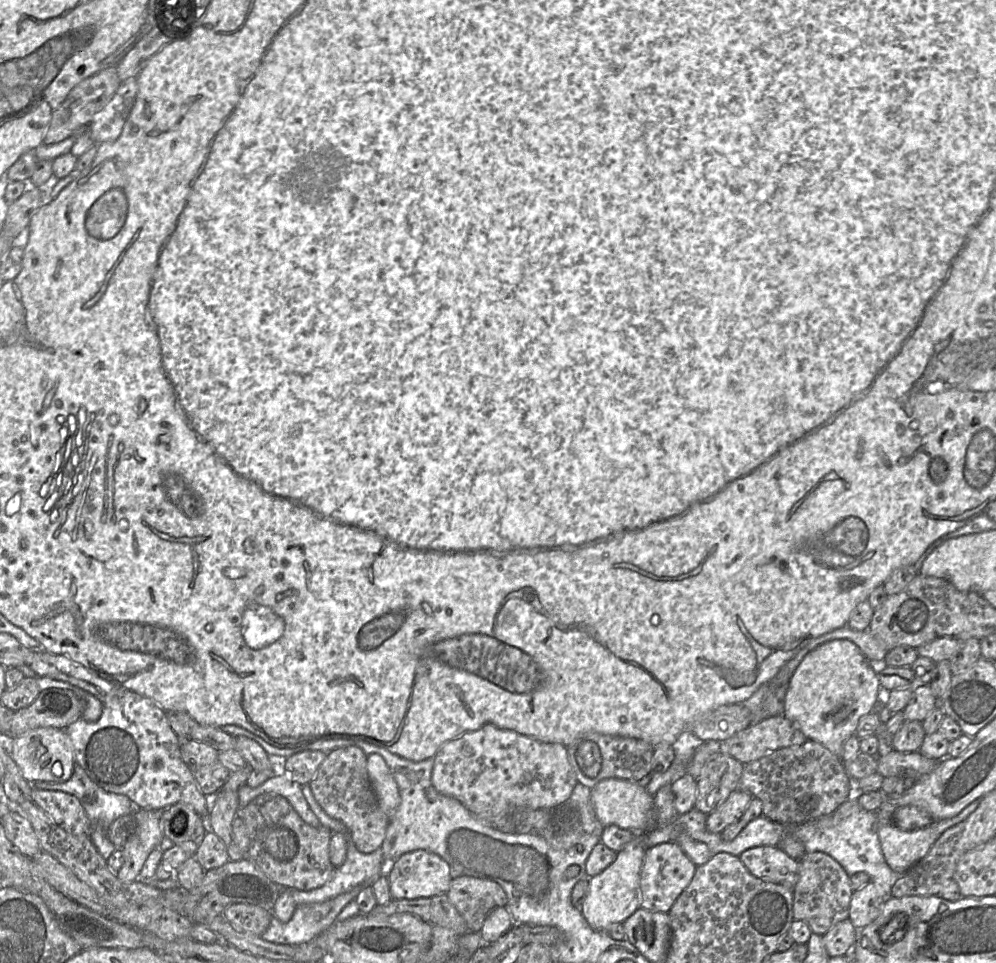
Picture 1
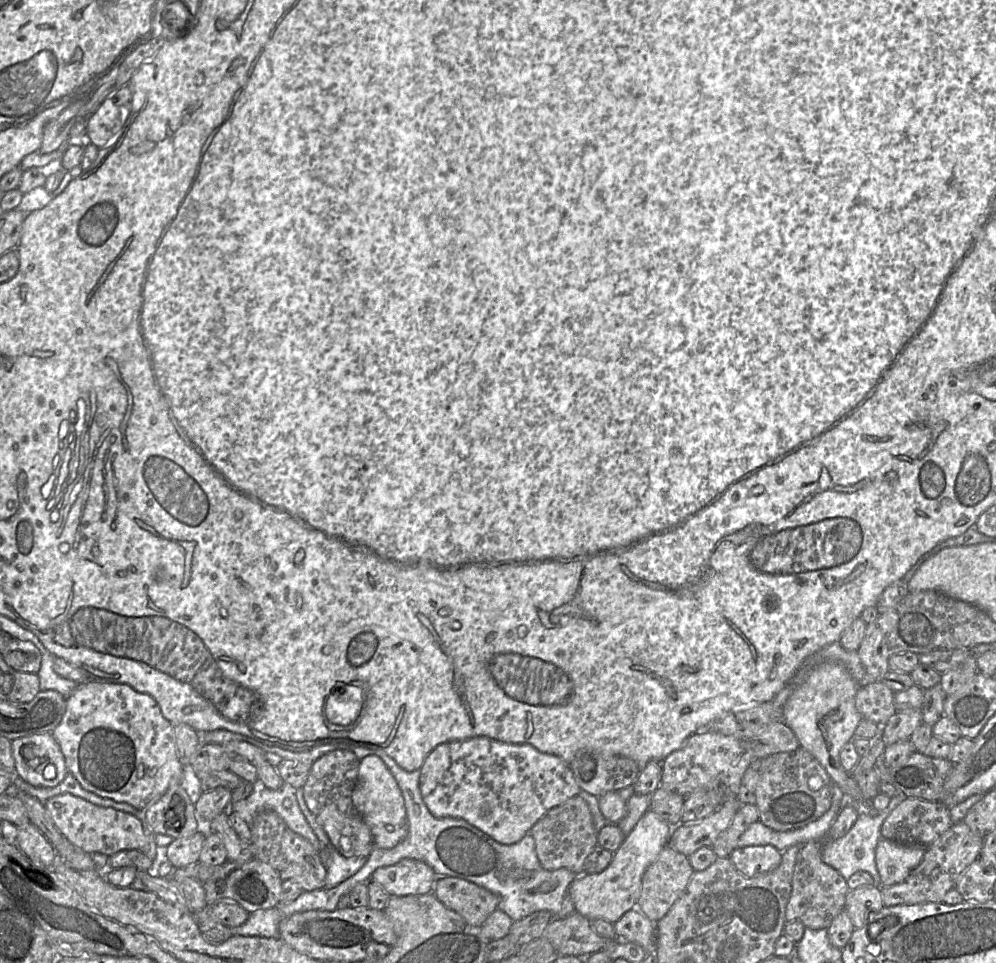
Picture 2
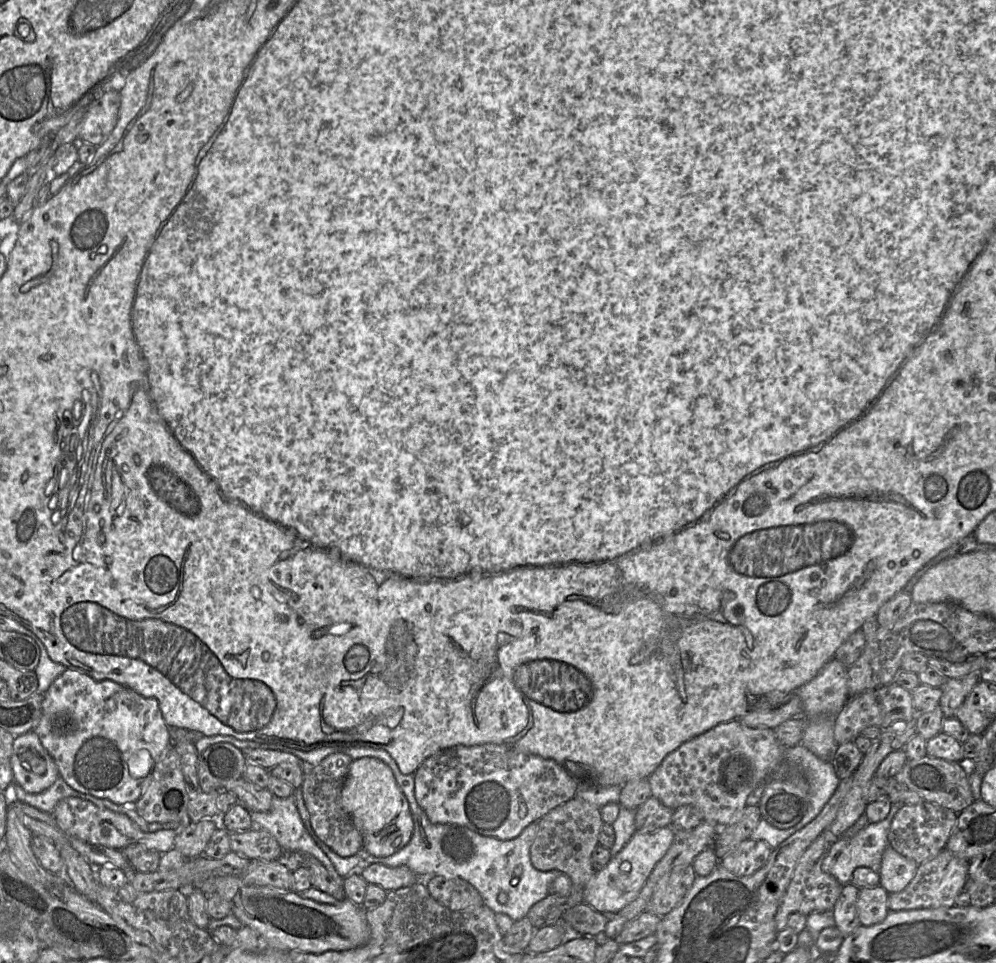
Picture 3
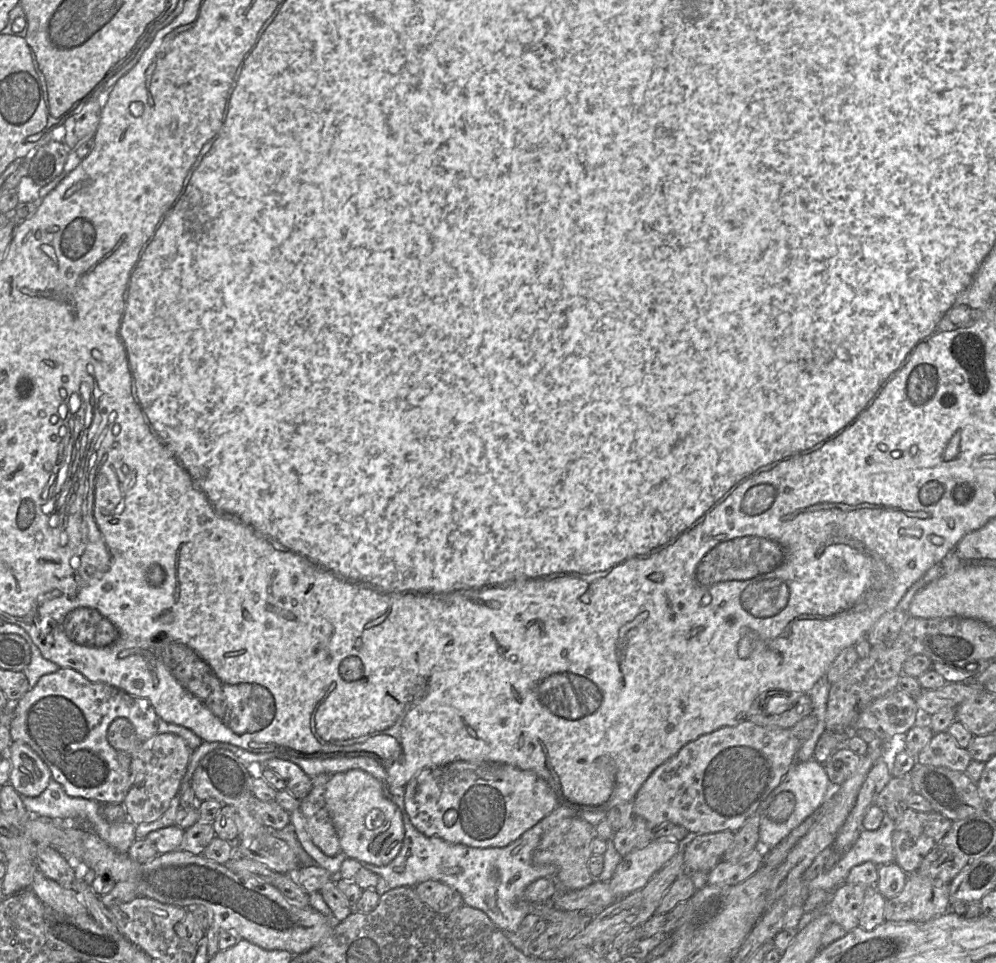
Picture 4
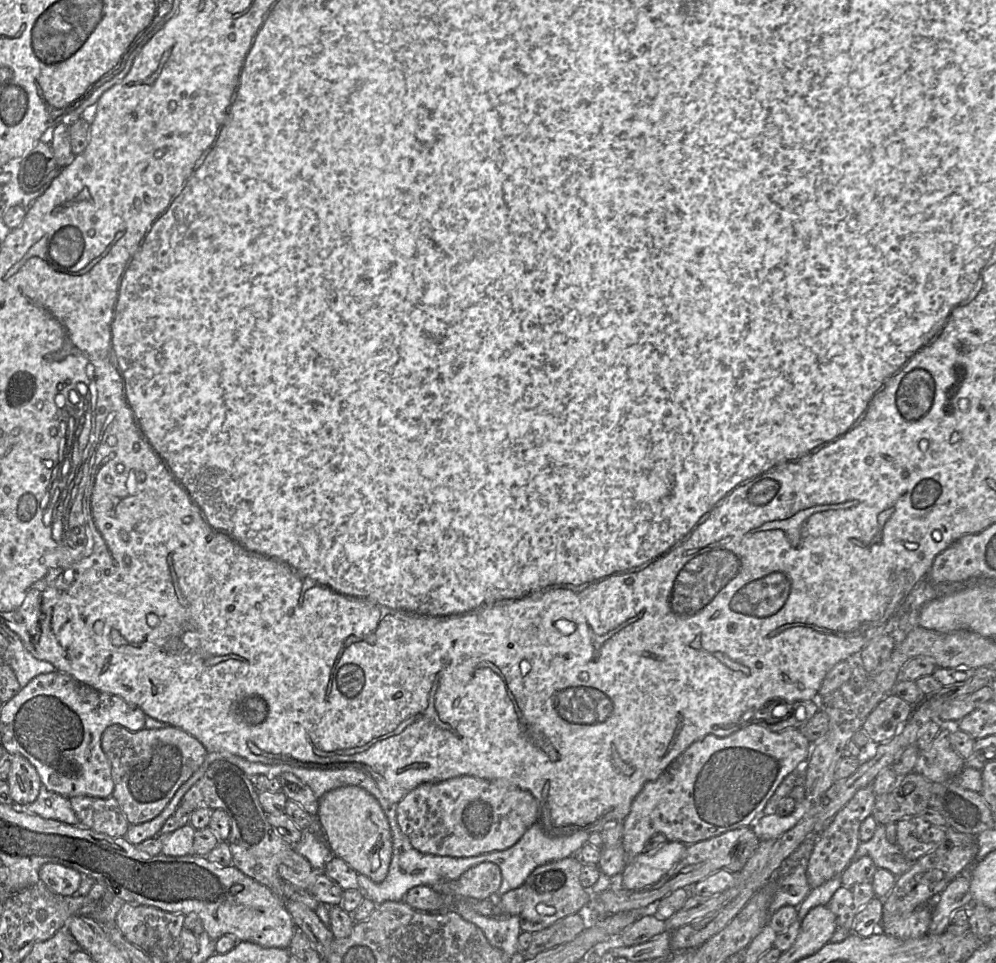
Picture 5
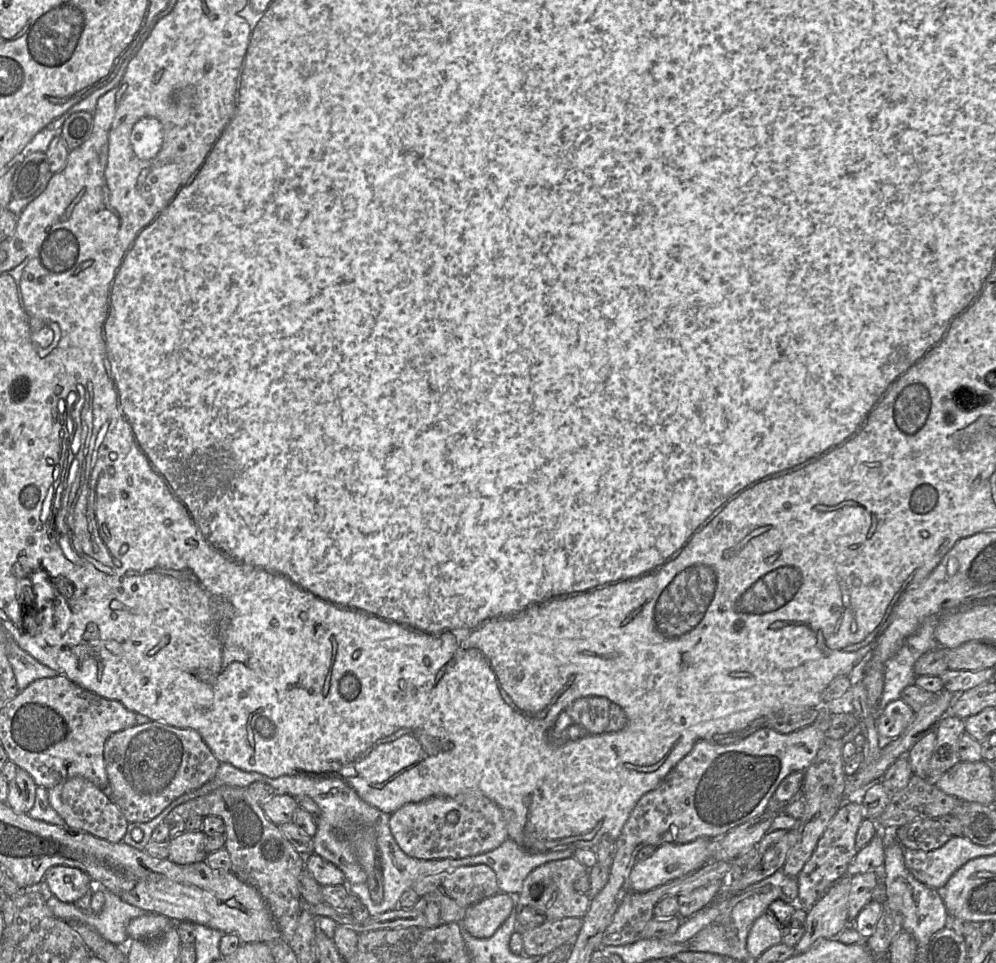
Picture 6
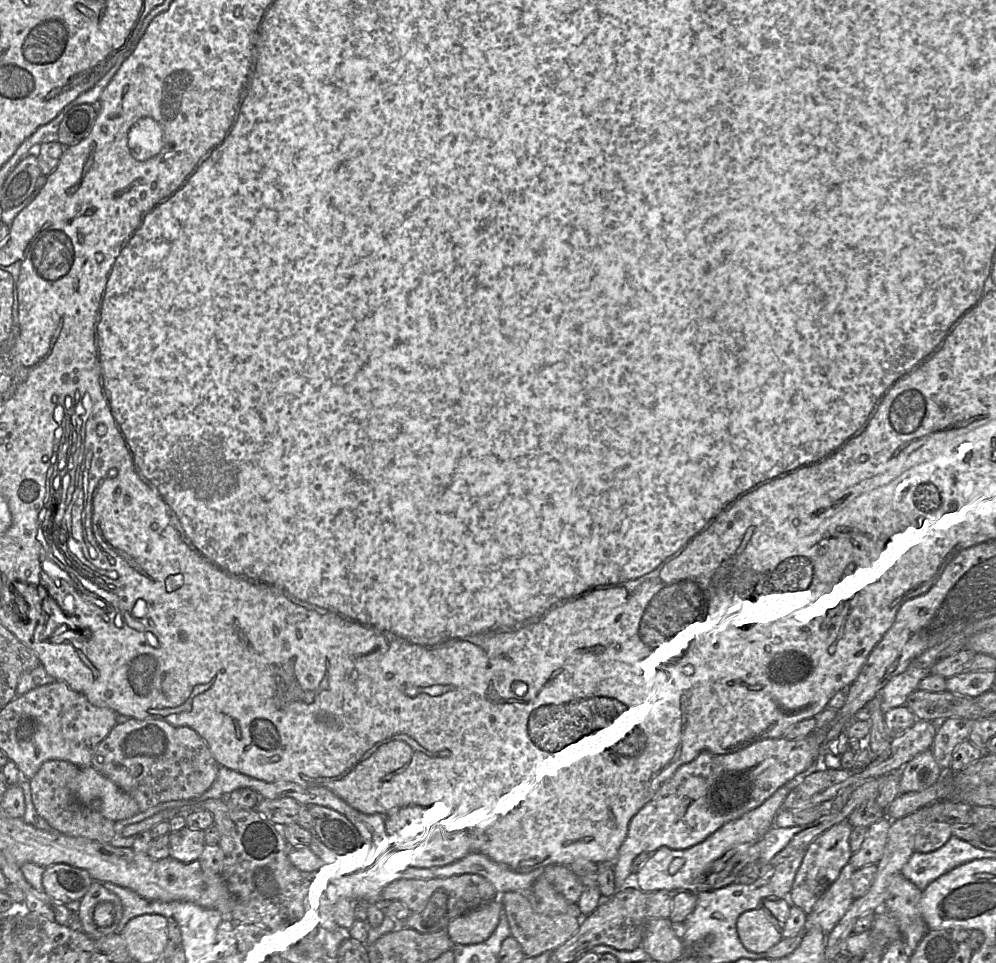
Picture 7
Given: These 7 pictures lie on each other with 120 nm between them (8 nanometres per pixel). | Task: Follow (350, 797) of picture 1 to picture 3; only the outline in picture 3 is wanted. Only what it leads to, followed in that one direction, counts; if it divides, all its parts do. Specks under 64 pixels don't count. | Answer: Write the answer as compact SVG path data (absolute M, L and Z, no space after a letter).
M331 753L318 765L305 771L301 786L315 835L340 857L359 854L363 848L362 835L341 804L342 789L352 761L352 758L344 753Z

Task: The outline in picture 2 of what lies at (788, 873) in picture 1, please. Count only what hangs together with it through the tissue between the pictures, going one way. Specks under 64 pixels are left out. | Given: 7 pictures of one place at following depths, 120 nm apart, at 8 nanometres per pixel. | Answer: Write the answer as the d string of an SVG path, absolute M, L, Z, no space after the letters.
M773 845L745 846L735 848L729 858L742 875L751 878L777 868L782 852Z

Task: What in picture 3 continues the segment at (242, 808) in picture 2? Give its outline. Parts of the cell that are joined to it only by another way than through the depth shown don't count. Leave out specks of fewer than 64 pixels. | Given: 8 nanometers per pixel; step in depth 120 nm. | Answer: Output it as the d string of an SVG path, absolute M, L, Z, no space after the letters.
M273 794L271 807L268 811L250 811L250 816L254 827L264 829L272 834L277 839L284 852L307 853L314 856L323 864L328 873L332 876L333 880L335 880L338 884L343 884L342 877L338 875L327 855L321 850L321 848L319 848L311 834L305 828L298 812L293 794L286 798L280 798Z

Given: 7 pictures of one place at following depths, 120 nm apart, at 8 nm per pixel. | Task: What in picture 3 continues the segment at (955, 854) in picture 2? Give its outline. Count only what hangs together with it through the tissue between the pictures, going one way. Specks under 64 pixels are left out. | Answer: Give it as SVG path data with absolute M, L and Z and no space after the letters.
M944 847L933 859L918 865L915 876L904 890L888 894L888 911L955 905L956 897L964 890L968 880L969 864L968 860L956 856Z

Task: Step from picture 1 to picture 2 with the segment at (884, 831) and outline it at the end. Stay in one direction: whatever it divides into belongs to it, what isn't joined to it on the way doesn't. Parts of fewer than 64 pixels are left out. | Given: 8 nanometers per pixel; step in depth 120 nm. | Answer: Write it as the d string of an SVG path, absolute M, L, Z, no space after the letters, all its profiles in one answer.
M881 837L875 850L875 861L882 887L903 882L921 862L927 846L903 845Z

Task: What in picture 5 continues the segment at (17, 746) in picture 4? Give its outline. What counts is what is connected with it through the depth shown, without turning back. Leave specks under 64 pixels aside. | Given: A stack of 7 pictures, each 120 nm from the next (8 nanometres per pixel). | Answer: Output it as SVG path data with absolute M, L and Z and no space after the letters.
M13 755L11 770L6 780L14 804L27 805L34 802L42 785L35 767L22 755Z

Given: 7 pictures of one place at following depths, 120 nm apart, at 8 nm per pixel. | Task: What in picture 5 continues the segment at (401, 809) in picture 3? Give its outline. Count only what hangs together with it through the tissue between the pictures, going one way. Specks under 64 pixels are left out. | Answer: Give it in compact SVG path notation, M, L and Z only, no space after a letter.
M355 785L330 790L319 798L317 816L323 827L324 841L336 857L375 883L386 878L393 852L392 832L375 796Z

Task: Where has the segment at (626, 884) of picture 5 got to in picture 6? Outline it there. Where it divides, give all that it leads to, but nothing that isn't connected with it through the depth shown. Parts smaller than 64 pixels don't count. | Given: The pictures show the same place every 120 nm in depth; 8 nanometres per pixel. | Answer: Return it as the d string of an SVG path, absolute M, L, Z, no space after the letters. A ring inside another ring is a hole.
M700 837L688 843L658 846L649 857L633 865L630 872L631 890L648 891L702 867L710 861L710 841ZM674 863L676 869L668 872L668 866Z

